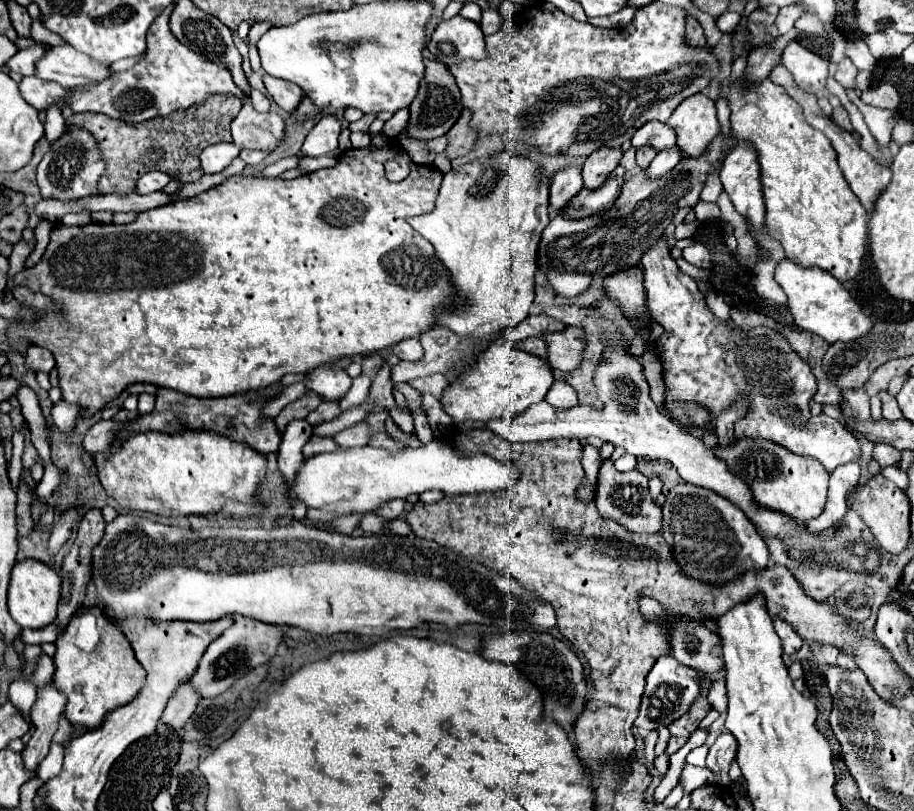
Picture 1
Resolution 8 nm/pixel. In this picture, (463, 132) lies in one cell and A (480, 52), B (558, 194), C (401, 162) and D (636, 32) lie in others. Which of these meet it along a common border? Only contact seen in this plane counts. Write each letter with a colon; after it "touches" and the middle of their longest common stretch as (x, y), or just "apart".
A: apart
B: apart
C: apart
D: touches (469, 121)

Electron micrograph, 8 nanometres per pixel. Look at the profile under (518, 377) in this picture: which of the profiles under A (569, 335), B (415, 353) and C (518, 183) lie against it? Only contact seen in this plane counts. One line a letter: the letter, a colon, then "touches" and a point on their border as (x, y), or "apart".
A: touches (549, 363)
B: apart
C: touches (476, 358)

